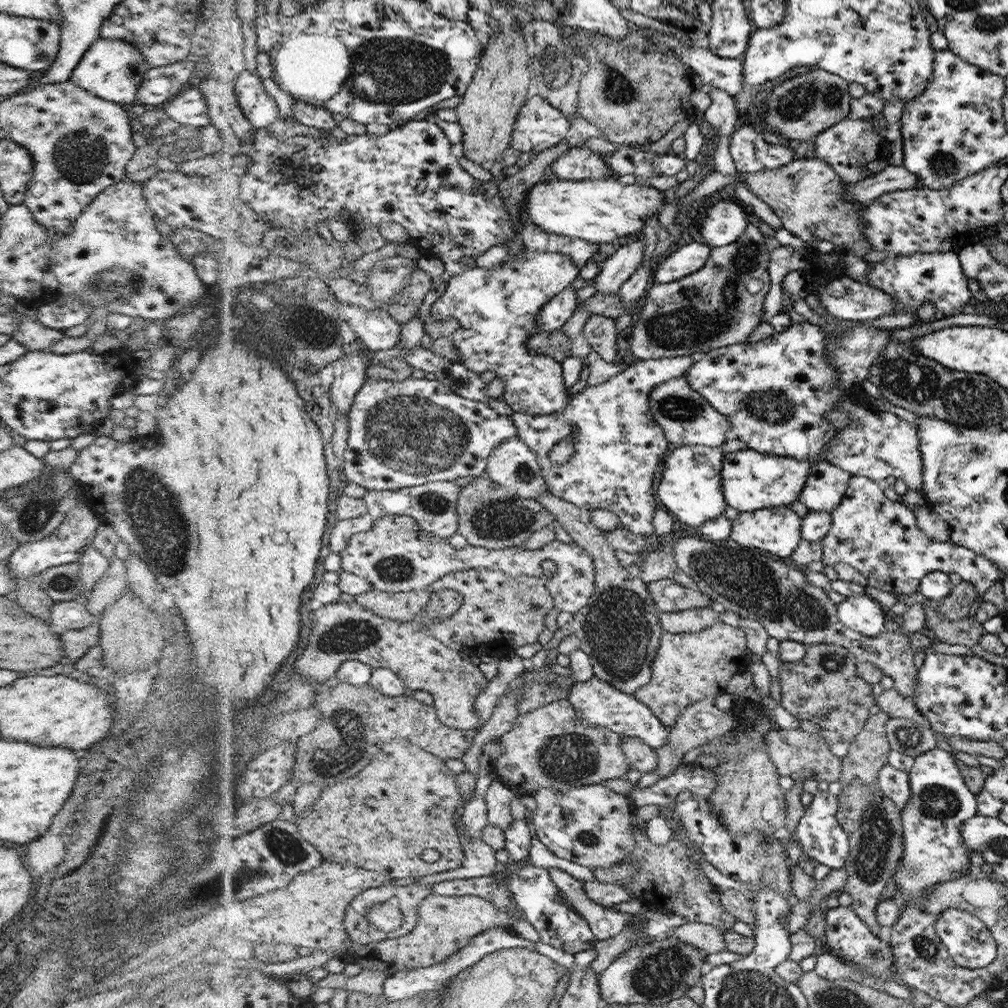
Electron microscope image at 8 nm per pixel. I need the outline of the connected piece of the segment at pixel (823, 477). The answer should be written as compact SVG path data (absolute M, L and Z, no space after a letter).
M821 460L813 463L805 488L801 492L800 502L810 511L830 513L845 498L851 478L849 472L831 462Z

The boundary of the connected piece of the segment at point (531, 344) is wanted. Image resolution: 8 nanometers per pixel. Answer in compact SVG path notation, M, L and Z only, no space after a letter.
M561 328L552 332L534 333L525 340L526 348L536 354L544 354L562 362L570 356L570 343L572 338L568 338Z

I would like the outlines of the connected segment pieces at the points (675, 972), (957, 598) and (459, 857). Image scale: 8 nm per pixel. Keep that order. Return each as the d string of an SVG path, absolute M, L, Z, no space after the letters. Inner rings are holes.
M674 937L654 939L640 943L617 956L600 974L598 984L604 1004L647 1004L663 1005L684 997L692 984L700 984L700 978L714 966L702 958L700 948L686 945Z
M962 580L952 588L946 599L937 601L937 612L950 620L970 617L970 608L978 597L975 586L971 585L971 582Z
M396 738L389 742L380 754L374 757L374 760L359 774L345 780L344 782L330 785L325 788L318 803L314 805L314 809L310 809L307 814L300 816L300 819L295 819L298 826L301 828L302 836L306 840L315 844L324 854L326 860L336 863L345 863L356 865L360 868L368 870L375 870L387 874L390 878L420 878L420 876L430 876L430 874L440 874L450 872L451 870L458 870L463 867L467 859L465 844L462 840L461 833L458 829L458 824L454 820L456 810L462 804L462 794L460 794L459 777L448 768L446 761L438 758L432 752L420 748L416 742L408 739ZM428 848L434 848L441 853L441 858L436 862L426 862L424 860L424 852Z

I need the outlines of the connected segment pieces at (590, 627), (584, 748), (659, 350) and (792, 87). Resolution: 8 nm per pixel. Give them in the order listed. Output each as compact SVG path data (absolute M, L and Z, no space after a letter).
M546 491L543 495L538 495L537 501L540 504L544 505L546 507L546 510L548 510L550 514L554 515L556 523L559 523L562 528L566 530L566 532L572 537L574 543L578 543L583 549L586 549L590 553L590 556L593 557L593 563L596 565L596 590L594 591L593 597L589 599L589 603L584 608L581 608L578 612L575 612L572 615L572 621L568 623L567 627L570 632L574 634L574 636L576 636L578 640L580 640L580 650L586 653L587 656L590 658L591 664L593 666L593 674L596 676L596 678L598 678L598 680L604 680L606 684L613 685L614 688L618 690L618 692L624 692L625 694L633 696L640 688L646 686L646 684L650 682L652 662L656 657L660 639L664 633L664 630L661 627L659 621L660 612L656 608L655 600L650 596L650 593L648 592L647 583L645 583L639 577L630 579L628 571L626 571L625 567L620 565L620 562L618 561L618 559L616 559L616 555L614 555L615 550L612 550L612 548L609 547L608 541L605 539L604 532L590 522L591 510L588 510L584 507L576 506L575 504L572 504L571 502L568 502L566 500L562 500L561 498L554 496L554 494L552 494L550 491Z
M568 699L552 701L522 714L510 732L499 738L502 754L493 759L492 770L502 782L531 795L542 788L567 789L601 784L610 778L622 778L628 772L628 757L620 752L616 733L603 728L574 724L574 710Z
M750 223L745 235L729 246L722 246L710 252L706 264L696 272L678 280L655 283L646 294L646 304L640 308L640 316L633 324L630 350L636 360L650 360L672 357L700 357L709 350L744 343L754 329L764 321L764 299L771 288L768 278L768 250L760 230Z
M816 69L798 76L790 76L767 95L767 110L756 119L755 127L760 129L769 126L774 132L780 133L791 144L813 139L822 131L848 117L850 102L848 81L841 76L828 72L826 69Z

